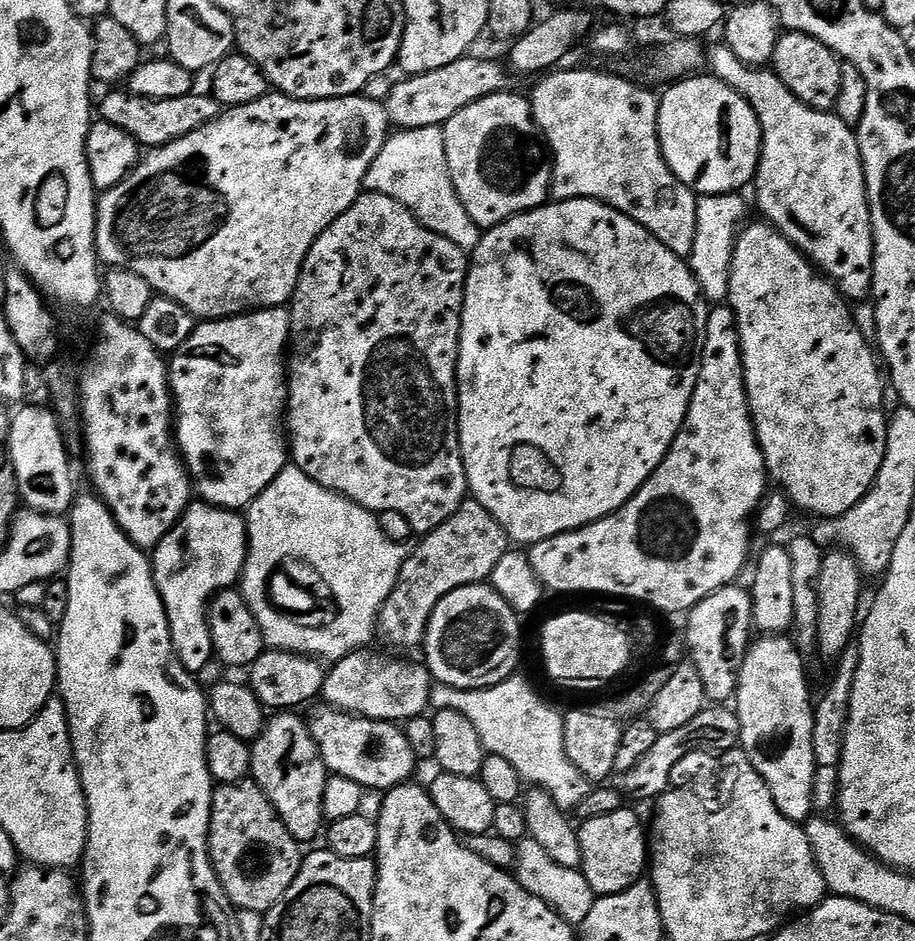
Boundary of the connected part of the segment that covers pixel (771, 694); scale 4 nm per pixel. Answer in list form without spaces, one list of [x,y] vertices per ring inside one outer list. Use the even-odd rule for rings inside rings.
[[[764,634],[748,649],[738,678],[734,711],[740,723],[739,747],[770,786],[774,806],[786,818],[804,822],[814,812],[812,799],[818,775],[814,762],[814,695],[808,689],[801,653],[788,638],[784,634]]]

